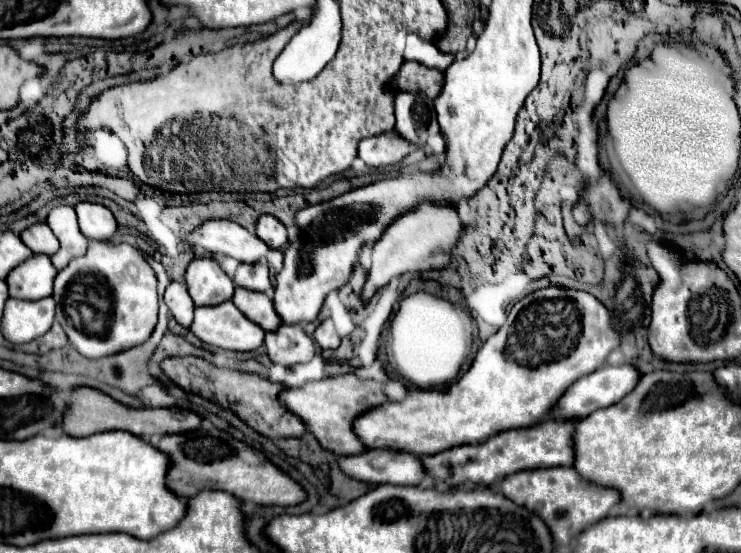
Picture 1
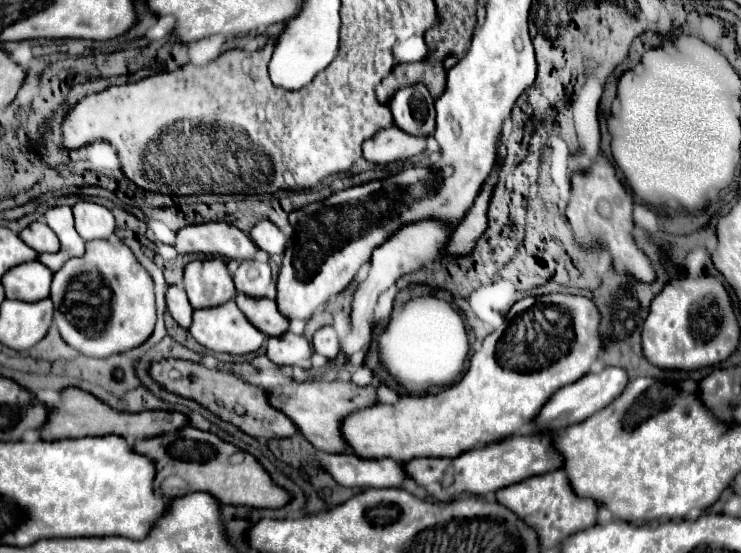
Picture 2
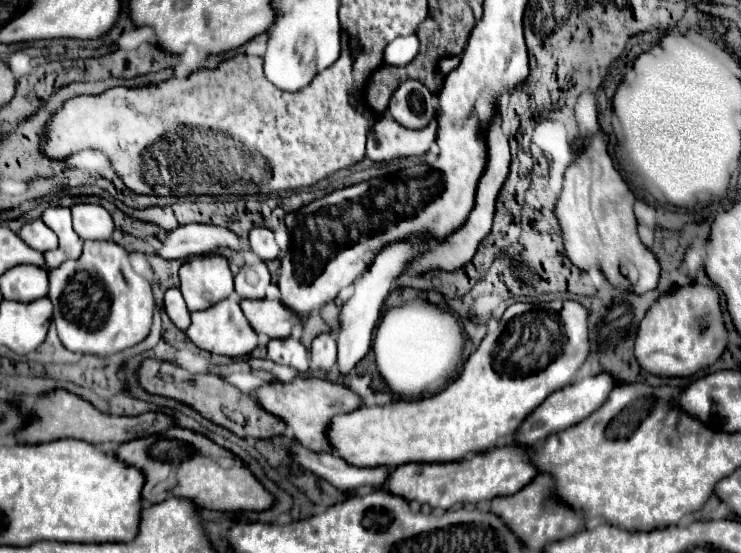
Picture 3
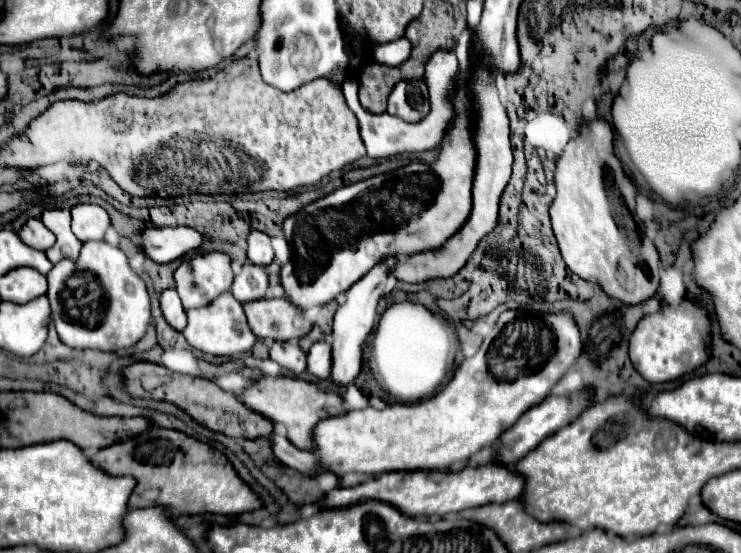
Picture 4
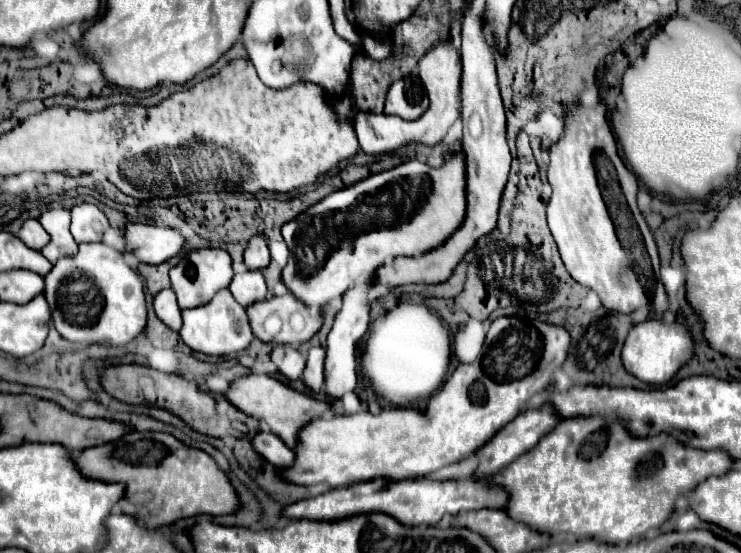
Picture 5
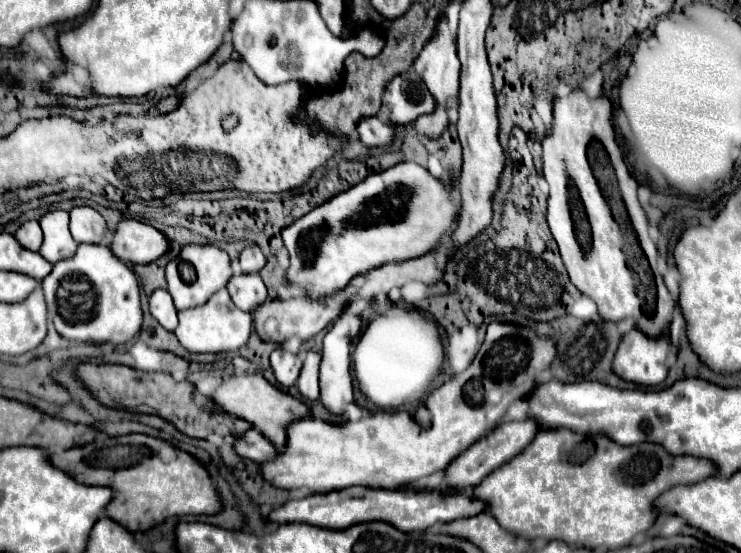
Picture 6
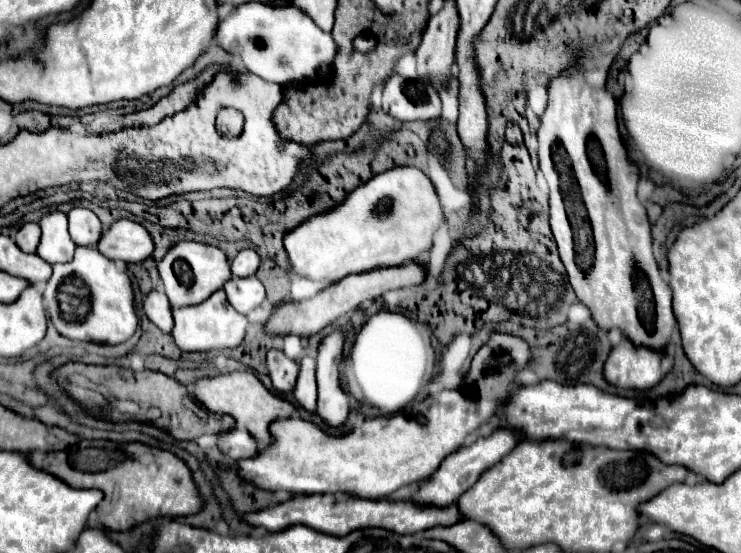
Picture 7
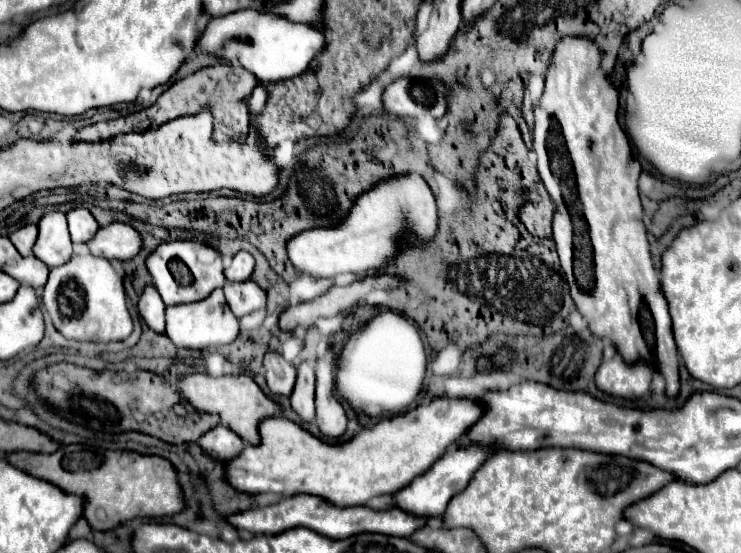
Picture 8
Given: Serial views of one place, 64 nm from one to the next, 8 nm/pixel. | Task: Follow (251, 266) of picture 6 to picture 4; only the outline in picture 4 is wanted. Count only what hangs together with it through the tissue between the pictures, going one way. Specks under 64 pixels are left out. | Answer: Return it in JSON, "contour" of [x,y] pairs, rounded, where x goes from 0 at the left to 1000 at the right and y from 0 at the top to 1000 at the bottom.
{"contour":[[[337,420],[335,427],[335,467],[348,481],[362,481],[370,470],[367,430],[356,420]]]}

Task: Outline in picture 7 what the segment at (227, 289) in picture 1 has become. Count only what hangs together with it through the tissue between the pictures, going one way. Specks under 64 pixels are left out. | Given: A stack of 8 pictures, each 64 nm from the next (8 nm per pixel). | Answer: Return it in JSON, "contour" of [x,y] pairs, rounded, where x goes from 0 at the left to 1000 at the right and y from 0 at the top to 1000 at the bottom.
{"contour":[[[270,438],[238,441],[221,463],[221,470],[213,477],[213,492],[221,510],[224,535],[232,550],[232,557],[248,557],[248,553],[270,550],[275,542],[281,542],[281,535],[286,528],[297,524],[305,514],[305,506],[310,506],[310,499],[313,499],[305,459],[291,445],[281,445],[281,441],[270,441]]]}

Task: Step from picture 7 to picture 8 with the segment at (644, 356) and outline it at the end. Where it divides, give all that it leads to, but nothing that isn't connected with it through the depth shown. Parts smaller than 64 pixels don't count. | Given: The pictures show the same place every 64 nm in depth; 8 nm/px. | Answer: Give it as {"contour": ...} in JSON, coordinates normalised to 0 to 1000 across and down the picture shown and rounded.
{"contour":[[[829,637],[829,644],[807,665],[804,694],[826,716],[864,720],[877,705],[880,676],[880,658],[869,658],[869,651],[848,658],[837,637]]]}

